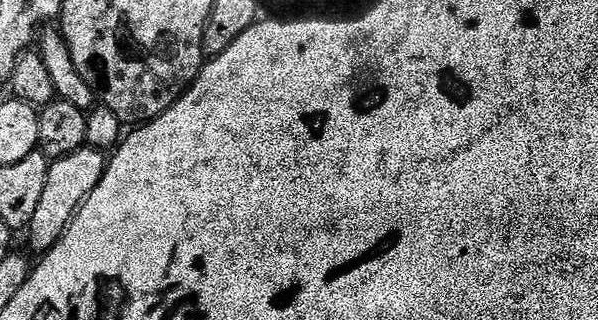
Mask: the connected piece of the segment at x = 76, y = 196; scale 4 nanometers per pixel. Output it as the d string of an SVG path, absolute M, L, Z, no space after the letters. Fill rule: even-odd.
M87 146L74 151L68 157L51 162L48 169L48 181L44 181L44 194L40 196L40 201L36 204L36 213L32 213L32 221L28 228L32 250L45 253L51 251L59 243L82 202L90 196L92 189L96 189L100 177L106 171L107 162L107 156L103 152L97 151L95 147Z

